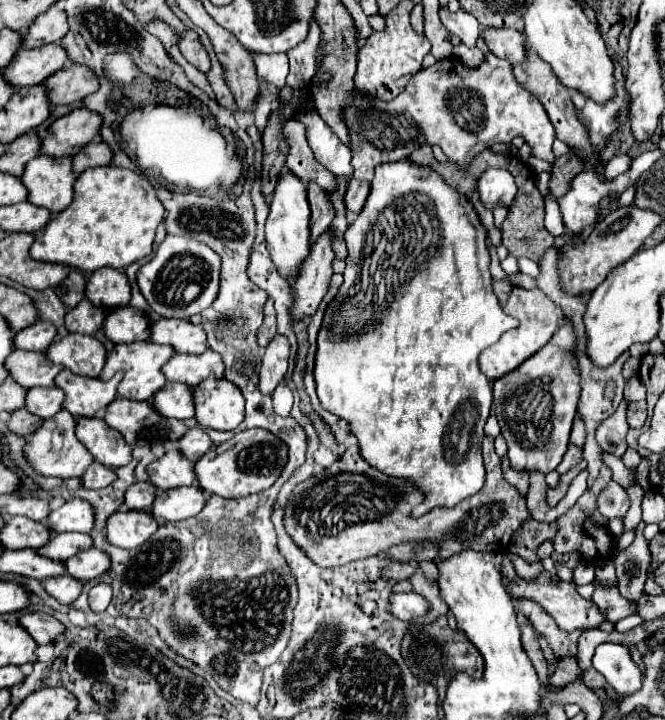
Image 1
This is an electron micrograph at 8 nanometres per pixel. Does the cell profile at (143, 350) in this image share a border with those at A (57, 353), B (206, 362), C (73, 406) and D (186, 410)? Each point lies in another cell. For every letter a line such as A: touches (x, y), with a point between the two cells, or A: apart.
A: touches (103, 366)
B: touches (164, 364)
C: touches (111, 378)
D: touches (157, 390)

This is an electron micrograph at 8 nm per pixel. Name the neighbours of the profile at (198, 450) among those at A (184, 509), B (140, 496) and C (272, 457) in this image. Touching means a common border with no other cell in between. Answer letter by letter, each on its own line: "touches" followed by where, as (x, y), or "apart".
A: apart
B: apart
C: touches (202, 456)

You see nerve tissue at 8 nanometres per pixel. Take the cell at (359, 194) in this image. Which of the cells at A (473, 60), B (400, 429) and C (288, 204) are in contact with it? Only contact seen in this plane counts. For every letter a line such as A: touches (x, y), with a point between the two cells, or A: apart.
A: apart
B: touches (366, 197)
C: apart

